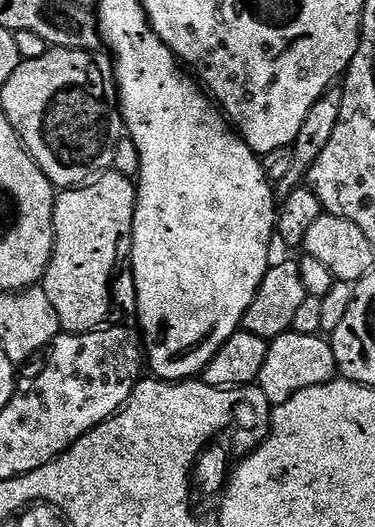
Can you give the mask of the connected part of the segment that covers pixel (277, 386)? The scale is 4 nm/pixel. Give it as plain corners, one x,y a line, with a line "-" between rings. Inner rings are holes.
290,330
269,341
267,362
263,362
257,384
263,394
267,394
270,405
276,406
290,400
299,390
326,384
337,375
337,359
333,346
324,335
308,336

